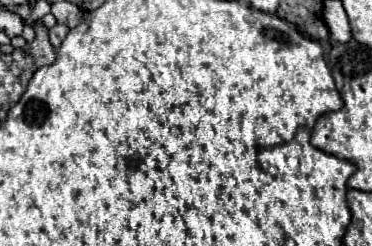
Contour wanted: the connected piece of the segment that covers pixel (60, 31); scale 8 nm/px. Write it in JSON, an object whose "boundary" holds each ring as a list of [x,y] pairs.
{"boundary":[[[56,24],[52,30],[50,30],[50,42],[52,42],[52,46],[54,48],[58,48],[60,44],[62,44],[62,40],[66,38],[66,34],[68,34],[68,26],[66,24]]]}

